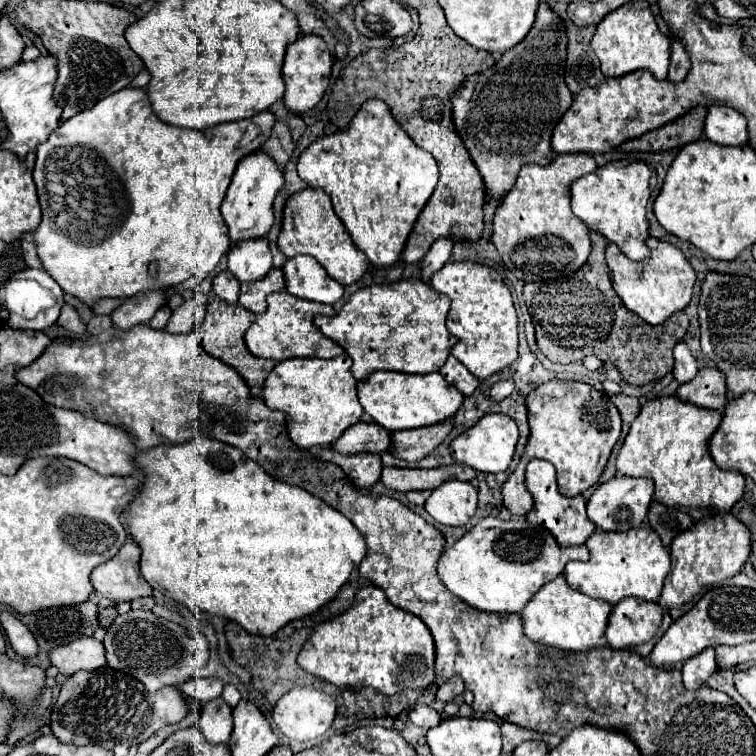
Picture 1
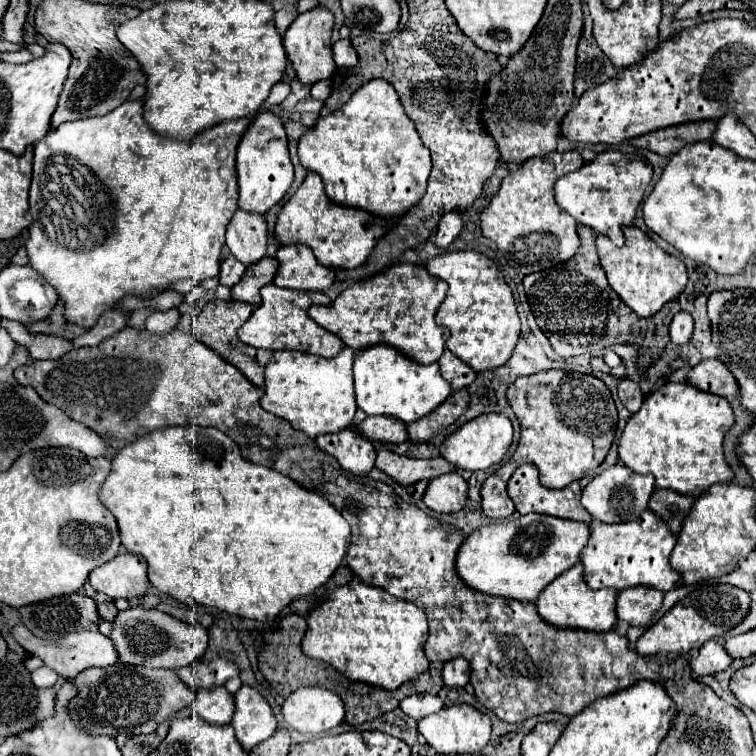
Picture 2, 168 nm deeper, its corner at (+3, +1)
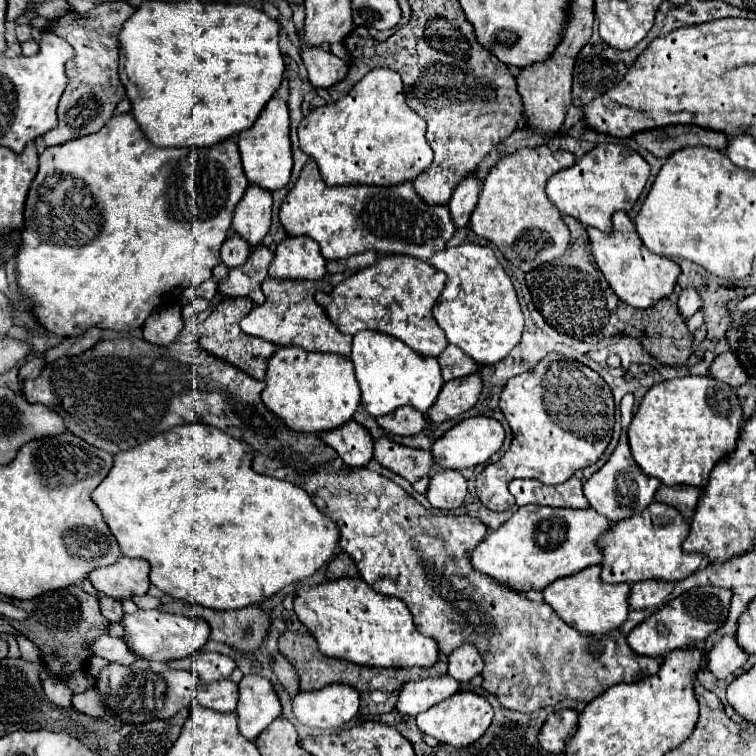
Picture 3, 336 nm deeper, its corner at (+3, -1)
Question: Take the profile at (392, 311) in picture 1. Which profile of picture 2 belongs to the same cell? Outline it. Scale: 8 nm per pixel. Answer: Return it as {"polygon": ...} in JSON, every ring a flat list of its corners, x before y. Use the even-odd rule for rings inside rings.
{"polygon":[[400,263,348,287,330,307,312,305,308,315,320,327,338,335,346,347,354,349,354,353,362,351,362,347,368,349,382,343,394,347,420,365,430,365,442,357,450,335,434,321,440,303,446,299,446,289,446,283,442,279,434,279,424,267]]}

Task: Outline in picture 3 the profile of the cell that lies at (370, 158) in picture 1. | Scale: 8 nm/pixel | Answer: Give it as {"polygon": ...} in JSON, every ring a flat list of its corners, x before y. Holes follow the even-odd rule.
{"polygon":[[376,67,368,71,346,97,332,105,312,109,298,125,300,149,312,157,326,185,398,185,402,181,416,179,422,169,432,161,432,149,426,141,426,121,406,105,402,79,388,67]]}

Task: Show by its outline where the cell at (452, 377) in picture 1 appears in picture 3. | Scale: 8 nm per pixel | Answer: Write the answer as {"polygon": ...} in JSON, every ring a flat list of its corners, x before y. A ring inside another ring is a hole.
{"polygon":[[448,345,438,355,438,363,442,367,444,381,452,381,456,377,464,377,478,371,478,363,472,357,468,357,460,347,454,347,454,345]]}

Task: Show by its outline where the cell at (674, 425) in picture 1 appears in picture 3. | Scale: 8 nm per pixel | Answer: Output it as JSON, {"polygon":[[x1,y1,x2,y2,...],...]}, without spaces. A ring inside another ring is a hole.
{"polygon":[[686,375,680,379,662,381,646,391,638,411,634,413,634,419,628,427,630,449,642,471,650,477,660,479,664,485,686,483,704,487,708,483,714,465,722,459,722,455,728,455,734,449,740,431,740,421,742,421,742,407,734,387,710,375]]}

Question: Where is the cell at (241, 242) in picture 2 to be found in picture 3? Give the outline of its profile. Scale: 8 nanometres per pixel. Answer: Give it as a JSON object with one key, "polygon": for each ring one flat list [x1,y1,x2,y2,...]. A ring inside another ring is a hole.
{"polygon":[[248,185,244,197,236,205,232,231,246,237,246,241,256,247,270,229,270,211,272,193,258,185]]}

